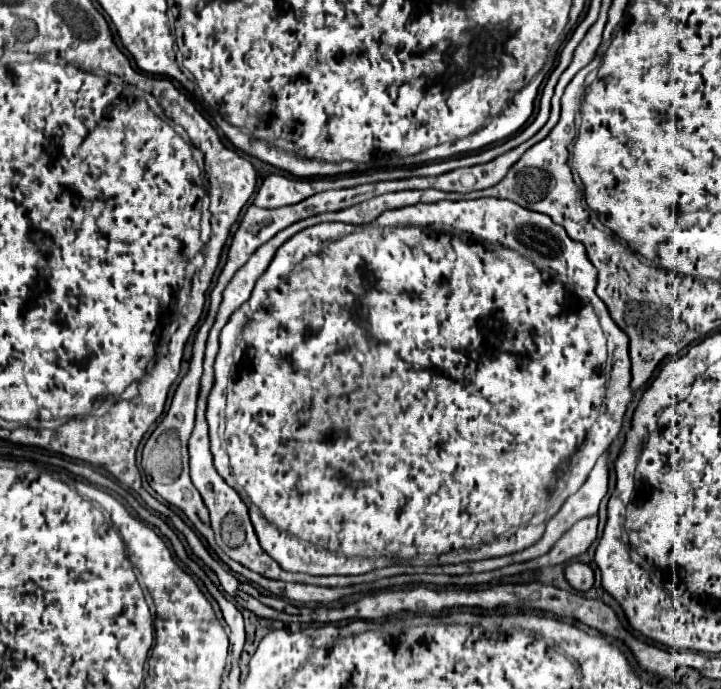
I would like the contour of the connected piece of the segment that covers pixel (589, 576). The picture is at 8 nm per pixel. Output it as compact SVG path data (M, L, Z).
M574 562L574 564L566 566L566 580L574 590L588 592L592 588L592 584L594 584L594 572L592 572L592 568L588 564Z

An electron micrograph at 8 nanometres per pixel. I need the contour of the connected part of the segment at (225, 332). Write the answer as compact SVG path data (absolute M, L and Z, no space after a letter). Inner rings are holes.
M480 198L480 200L460 200L460 202L448 202L448 200L442 200L442 202L434 202L434 204L416 204L416 206L406 206L406 208L396 208L396 210L386 210L386 212L384 212L384 214L380 214L380 216L378 216L378 218L376 218L376 220L374 220L374 222L370 222L370 224L364 224L364 226L362 226L362 230L358 230L358 232L356 232L356 226L354 226L354 224L338 224L338 222L328 222L328 224L316 224L316 226L312 226L312 228L306 228L306 230L302 230L302 232L298 232L298 234L296 234L296 236L292 236L292 238L290 238L290 240L288 240L288 242L284 242L284 244L282 244L282 246L280 246L280 248L278 248L278 252L276 252L276 256L274 256L274 260L272 260L272 262L270 262L270 266L268 266L268 270L266 270L266 272L264 272L264 274L262 274L262 276L260 276L260 280L258 280L258 282L256 282L256 288L254 288L254 290L252 290L252 296L250 296L250 298L248 298L248 302L244 302L244 304L242 304L242 306L240 306L240 308L238 308L238 310L236 310L236 312L234 312L234 314L232 314L232 316L230 316L230 320L228 320L228 324L226 324L226 326L224 326L224 328L222 328L222 332L220 332L220 350L218 350L218 356L216 356L216 362L214 362L214 386L212 386L212 390L210 390L210 396L208 396L208 408L206 408L206 420L208 420L208 426L210 426L210 452L212 452L212 456L214 456L214 468L216 468L216 472L218 472L218 474L220 474L220 476L222 476L222 478L224 478L224 482L226 482L226 484L228 484L228 486L232 486L232 488L234 488L234 490L238 490L238 492L240 492L240 498L242 498L242 500L244 500L244 502L246 502L246 504L248 504L248 508L250 508L250 520L252 520L252 526L254 526L254 530L256 530L256 536L258 536L258 540L260 540L260 546L262 546L262 548L264 548L264 552L266 552L266 554L268 554L268 556L272 556L272 558L274 558L274 560L276 560L276 562L278 562L278 564L280 564L280 568L282 568L282 570L288 570L288 572L302 572L302 574L312 574L312 576L330 576L330 574L366 574L366 572L372 572L372 570L376 570L376 568L386 568L386 566L392 566L392 564L420 564L420 560L426 560L426 562L424 562L424 564L462 564L462 562L474 562L474 560L484 560L484 558L498 558L498 556L506 556L506 554L514 554L514 552L518 552L518 550L524 550L524 548L526 548L526 546L532 546L532 544L534 544L534 542L536 542L536 540L538 540L538 538L540 538L540 536L536 536L536 534L518 534L518 528L520 528L520 526L526 526L526 524L528 524L528 526L536 526L536 522L540 522L540 526L546 526L546 522L548 522L548 520L550 520L550 518L552 518L552 516L554 516L554 514L556 514L556 512L558 512L558 510L560 510L560 508L561 508L561 506L562 506L562 504L564 504L564 500L566 500L566 498L568 498L568 496L570 496L570 494L574 494L574 492L576 492L576 490L578 490L578 488L580 488L580 486L582 486L582 484L584 484L584 480L586 480L586 478L588 478L588 474L590 474L590 470L592 470L592 466L594 466L594 465L595 465L595 463L596 463L596 460L598 460L598 456L600 456L600 454L604 454L604 452L606 452L606 450L608 450L608 448L609 448L609 446L610 446L610 444L612 444L612 440L614 440L614 438L616 438L616 437L617 437L617 436L618 436L618 434L619 434L619 432L620 432L620 430L621 430L621 428L622 428L622 418L624 418L624 412L626 412L626 408L628 408L628 396L634 396L634 392L632 392L632 386L630 386L630 378L632 378L632 376L630 376L630 362L628 362L628 336L626 336L626 334L624 334L624 332L622 332L622 330L620 330L620 328L618 328L618 326L616 326L616 324L614 324L614 320L612 320L612 318L610 318L610 314L608 314L608 310L606 310L606 306L604 306L604 302L602 302L602 300L600 300L600 298L598 298L598 296L596 296L596 292L594 292L594 288L596 288L596 276L598 276L598 270L596 270L596 268L594 268L594 264L592 264L592 262L590 262L590 260L588 260L588 254L586 254L586 248L584 248L584 246L582 246L582 244L578 244L578 242L574 242L574 240L572 240L572 238L570 238L570 236L568 236L568 234L566 234L566 230L564 230L564 228L562 228L562 226L558 226L558 224L554 224L554 222L552 222L552 218L550 218L550 216L546 216L546 214L540 214L540 212L532 212L532 210L526 210L526 208L522 208L522 206L518 206L518 204L514 204L514 202L510 202L510 200L498 200L498 198ZM563 279L565 279L565 281L566 281L566 282L572 282L572 286L573 286L573 287L574 287L574 288L573 288L573 289L572 289L572 290L573 290L573 293L574 293L574 294L575 294L575 295L576 295L576 296L577 296L577 297L578 297L578 298L579 298L579 299L581 299L581 301L582 301L582 303L583 303L583 304L582 304L582 306L581 306L581 308L580 308L580 310L579 310L579 311L577 311L577 312L574 312L574 313L568 313L568 312L566 312L566 308L564 308L564 306L562 306L562 304L554 304L554 302L556 302L556 298L554 298L554 288L556 288L556 286L554 286L554 284L556 284L556 282L562 282L562 283L563 283ZM608 362L609 362L609 364L610 364L610 366L611 366L611 364L612 364L612 378L610 378L610 379L609 379L609 380L608 380L608 381L607 381L607 378L606 378L606 365L607 365L607 364L608 364ZM232 366L234 366L234 380L232 380L232 382L230 382L230 384L228 384L228 378L230 378L230 374L232 374ZM568 456L572 456L572 464L570 464L570 478L567 478L567 480L566 480L566 488L564 488L564 490L562 490L562 491L561 491L561 492L560 492L560 493L559 493L559 494L558 494L558 495L557 495L557 496L553 496L553 497L551 497L551 498L550 498L550 494L552 494L552 488L554 488L554 482L556 482L556 474L558 474L558 470L560 470L560 464L564 464L564 462L566 462L566 458L568 458Z

